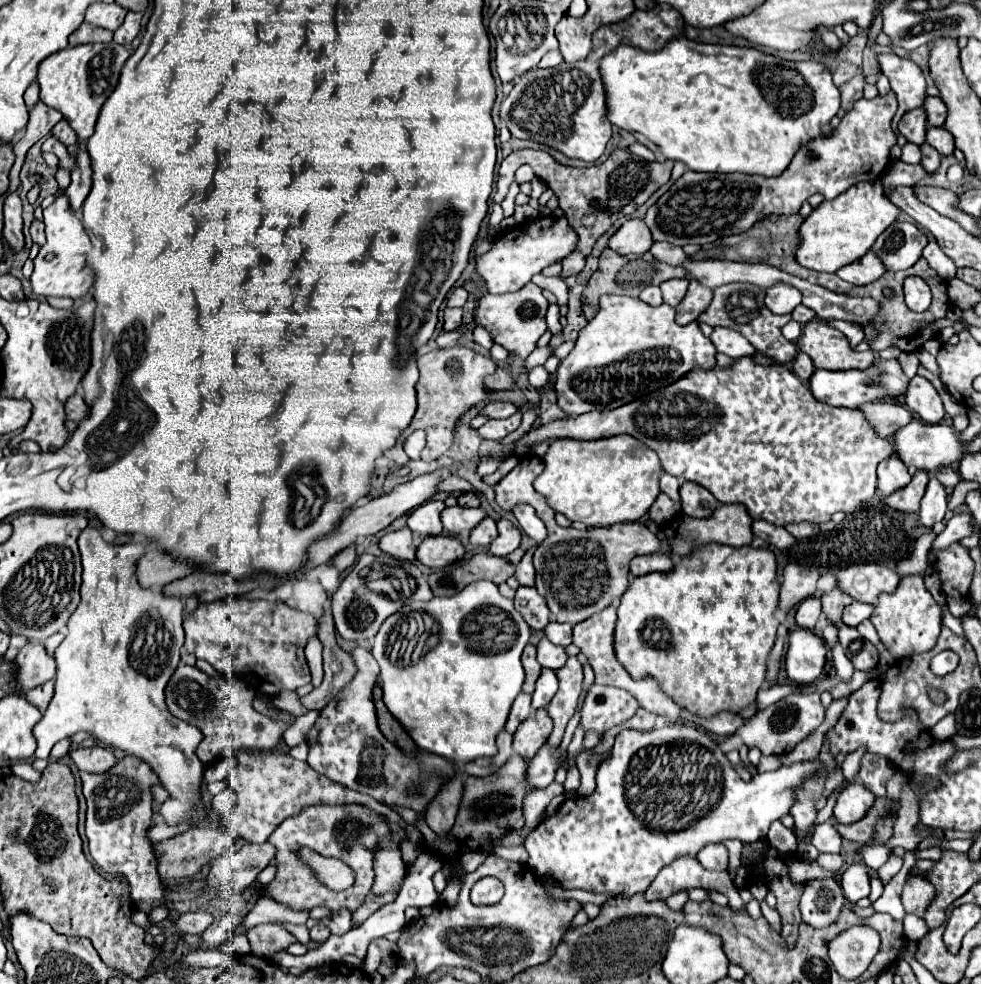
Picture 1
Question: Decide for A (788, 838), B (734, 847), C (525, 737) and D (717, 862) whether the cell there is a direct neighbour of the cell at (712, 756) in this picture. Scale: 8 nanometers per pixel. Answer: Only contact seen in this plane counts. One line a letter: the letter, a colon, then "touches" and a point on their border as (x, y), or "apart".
A: touches (769, 826)
B: touches (733, 839)
C: apart
D: touches (707, 845)

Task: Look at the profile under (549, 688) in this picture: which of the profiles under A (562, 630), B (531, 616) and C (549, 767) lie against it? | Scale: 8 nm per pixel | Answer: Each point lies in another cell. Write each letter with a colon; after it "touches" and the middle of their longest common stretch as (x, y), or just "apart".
A: apart
B: apart
C: apart

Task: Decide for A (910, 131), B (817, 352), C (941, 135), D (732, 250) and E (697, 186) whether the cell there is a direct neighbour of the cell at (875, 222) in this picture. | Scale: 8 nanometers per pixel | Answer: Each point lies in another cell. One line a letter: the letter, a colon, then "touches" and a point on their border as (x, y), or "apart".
A: apart
B: apart
C: apart
D: touches (803, 265)
E: touches (850, 188)

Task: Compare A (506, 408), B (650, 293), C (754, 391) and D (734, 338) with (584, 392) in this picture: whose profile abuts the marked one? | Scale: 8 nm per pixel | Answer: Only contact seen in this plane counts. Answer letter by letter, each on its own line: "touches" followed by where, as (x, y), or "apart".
A: apart
B: touches (648, 304)
C: touches (644, 395)
D: touches (712, 344)

